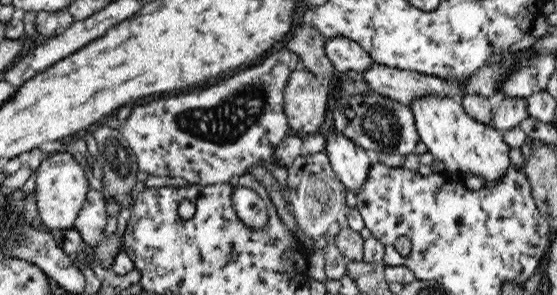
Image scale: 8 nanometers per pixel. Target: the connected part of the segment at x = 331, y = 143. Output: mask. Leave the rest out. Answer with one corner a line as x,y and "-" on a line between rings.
340,132
326,135
326,154
334,172
340,177
347,190
358,194
358,190
368,178
374,157
366,149
358,146

